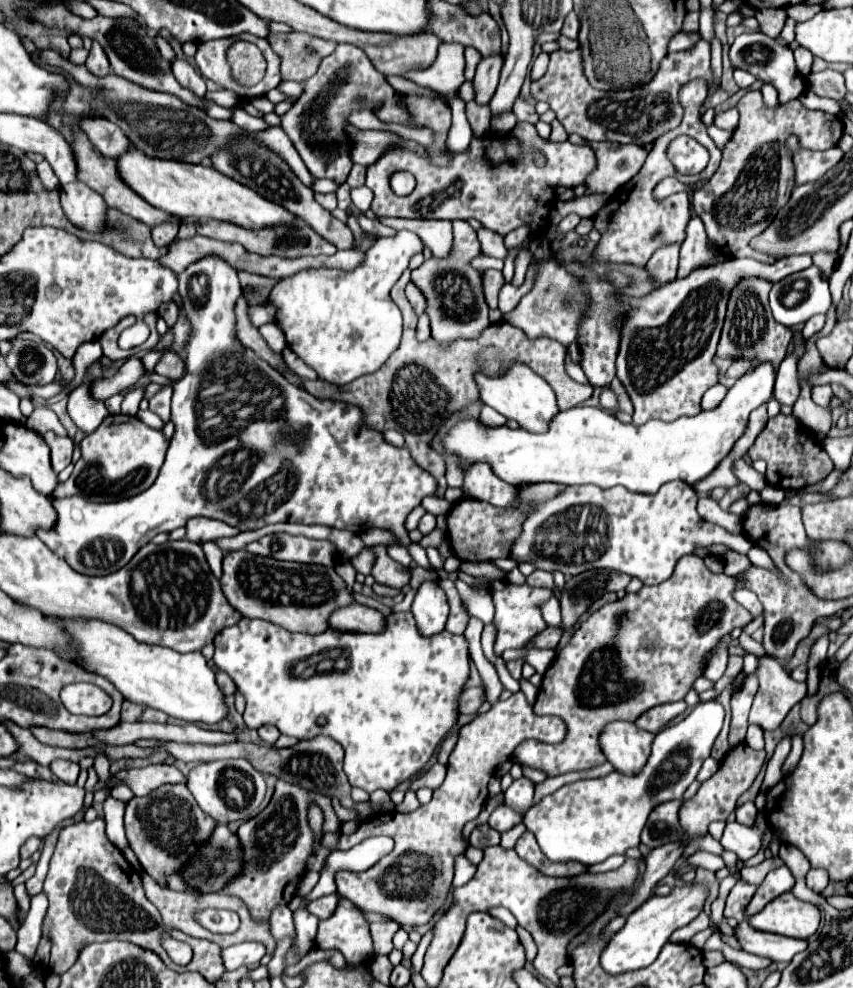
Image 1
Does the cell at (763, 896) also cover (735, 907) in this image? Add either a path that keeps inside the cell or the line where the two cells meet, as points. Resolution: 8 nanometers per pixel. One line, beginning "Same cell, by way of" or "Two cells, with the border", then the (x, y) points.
Two cells, with the border (746, 918), (746, 910), (748, 909), (749, 903), (753, 900), (753, 895), (755, 895), (756, 893), (757, 886)

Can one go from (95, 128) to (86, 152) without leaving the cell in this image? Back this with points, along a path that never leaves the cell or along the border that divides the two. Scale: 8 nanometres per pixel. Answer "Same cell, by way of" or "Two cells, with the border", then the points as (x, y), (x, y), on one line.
Two cells, with the border (79, 129), (83, 130), (87, 134), (89, 141), (91, 141), (91, 143), (105, 157), (110, 157), (111, 159), (116, 160)

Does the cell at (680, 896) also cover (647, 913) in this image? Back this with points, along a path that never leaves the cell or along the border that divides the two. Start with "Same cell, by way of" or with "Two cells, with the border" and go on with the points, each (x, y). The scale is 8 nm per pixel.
Same cell, by way of (663, 905)

